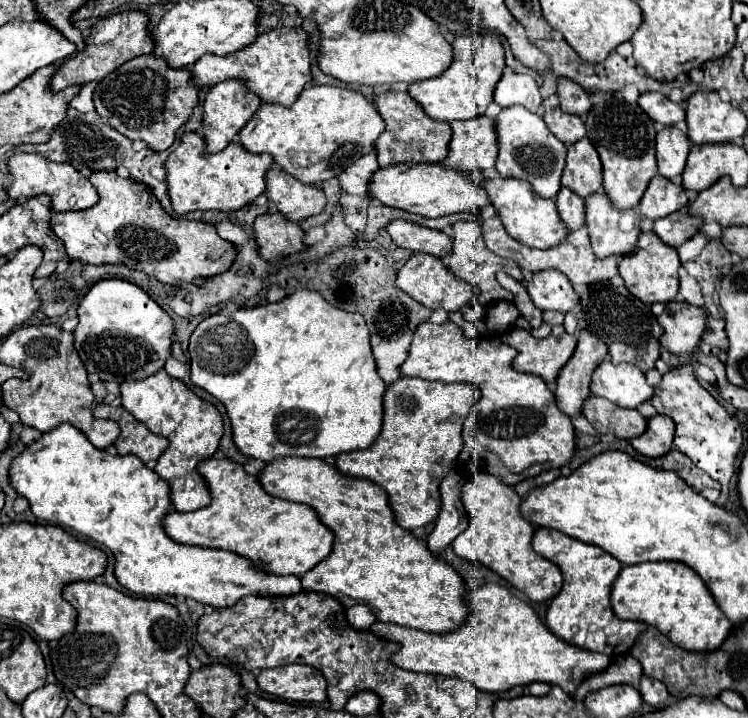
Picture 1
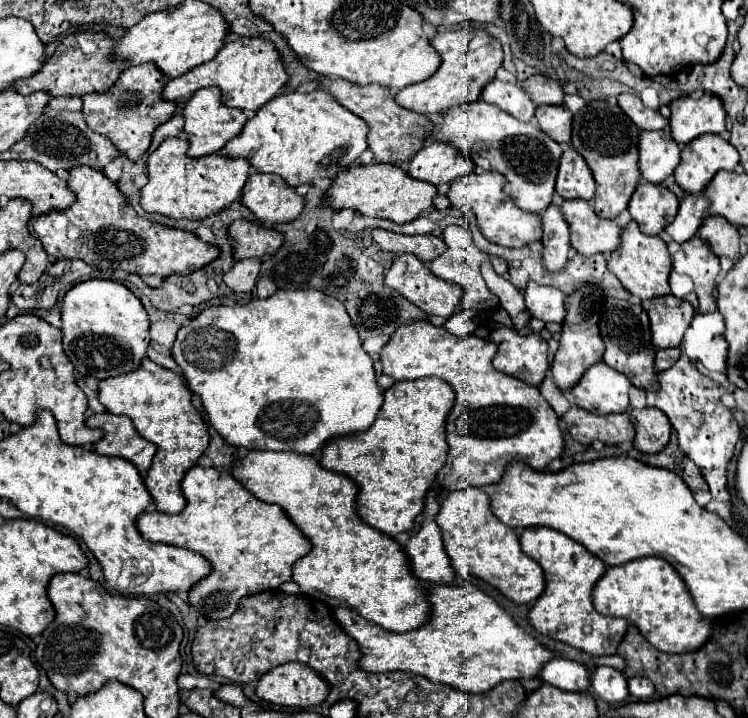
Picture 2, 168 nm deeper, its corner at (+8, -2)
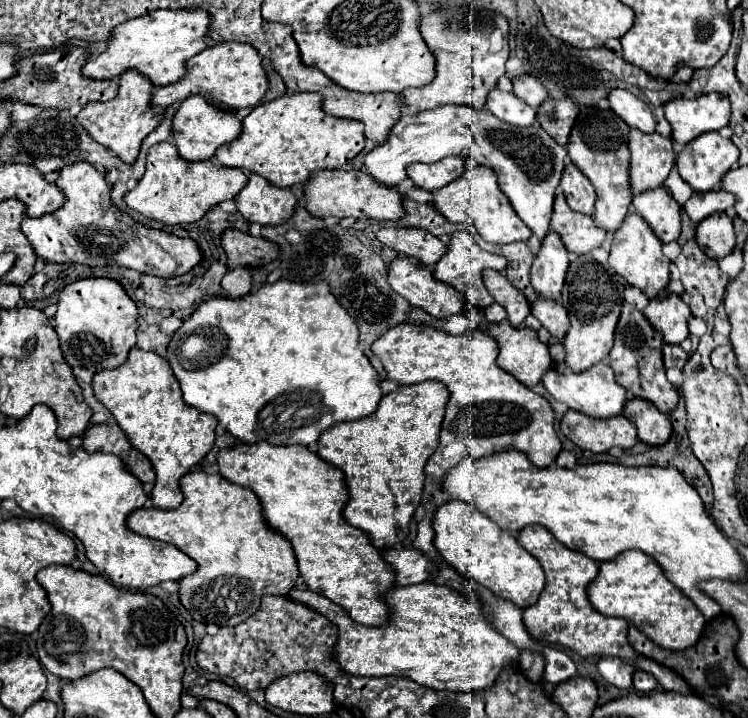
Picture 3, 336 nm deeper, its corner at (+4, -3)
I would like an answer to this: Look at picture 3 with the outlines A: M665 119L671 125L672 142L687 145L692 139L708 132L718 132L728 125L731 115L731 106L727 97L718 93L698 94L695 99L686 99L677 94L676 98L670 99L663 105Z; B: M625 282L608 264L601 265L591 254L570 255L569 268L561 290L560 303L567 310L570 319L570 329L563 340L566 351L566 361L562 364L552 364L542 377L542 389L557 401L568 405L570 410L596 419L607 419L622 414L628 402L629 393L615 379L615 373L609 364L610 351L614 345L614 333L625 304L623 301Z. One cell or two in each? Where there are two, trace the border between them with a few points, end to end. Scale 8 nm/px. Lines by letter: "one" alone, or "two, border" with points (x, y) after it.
A: one
B: two, border (608, 361), (599, 361), (580, 372), (575, 372), (565, 362)

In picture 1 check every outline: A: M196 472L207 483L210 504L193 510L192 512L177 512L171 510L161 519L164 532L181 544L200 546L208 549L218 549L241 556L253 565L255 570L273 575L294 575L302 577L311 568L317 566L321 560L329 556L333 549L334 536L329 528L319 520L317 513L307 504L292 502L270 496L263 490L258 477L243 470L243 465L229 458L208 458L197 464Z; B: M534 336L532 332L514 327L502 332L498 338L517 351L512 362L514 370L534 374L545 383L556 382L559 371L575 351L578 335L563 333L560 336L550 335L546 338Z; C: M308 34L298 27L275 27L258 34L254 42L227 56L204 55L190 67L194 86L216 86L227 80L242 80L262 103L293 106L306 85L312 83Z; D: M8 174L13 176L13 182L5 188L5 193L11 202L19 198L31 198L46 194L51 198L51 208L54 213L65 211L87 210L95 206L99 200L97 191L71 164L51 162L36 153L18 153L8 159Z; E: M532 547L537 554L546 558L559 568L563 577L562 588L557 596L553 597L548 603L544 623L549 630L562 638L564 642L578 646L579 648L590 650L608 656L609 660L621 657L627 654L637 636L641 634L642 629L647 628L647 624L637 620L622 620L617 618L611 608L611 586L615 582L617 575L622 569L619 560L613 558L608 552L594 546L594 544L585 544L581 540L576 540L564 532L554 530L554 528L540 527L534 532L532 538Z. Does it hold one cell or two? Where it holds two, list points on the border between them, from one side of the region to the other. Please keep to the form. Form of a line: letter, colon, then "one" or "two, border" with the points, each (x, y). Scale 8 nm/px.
A: one
B: one
C: one
D: one
E: one

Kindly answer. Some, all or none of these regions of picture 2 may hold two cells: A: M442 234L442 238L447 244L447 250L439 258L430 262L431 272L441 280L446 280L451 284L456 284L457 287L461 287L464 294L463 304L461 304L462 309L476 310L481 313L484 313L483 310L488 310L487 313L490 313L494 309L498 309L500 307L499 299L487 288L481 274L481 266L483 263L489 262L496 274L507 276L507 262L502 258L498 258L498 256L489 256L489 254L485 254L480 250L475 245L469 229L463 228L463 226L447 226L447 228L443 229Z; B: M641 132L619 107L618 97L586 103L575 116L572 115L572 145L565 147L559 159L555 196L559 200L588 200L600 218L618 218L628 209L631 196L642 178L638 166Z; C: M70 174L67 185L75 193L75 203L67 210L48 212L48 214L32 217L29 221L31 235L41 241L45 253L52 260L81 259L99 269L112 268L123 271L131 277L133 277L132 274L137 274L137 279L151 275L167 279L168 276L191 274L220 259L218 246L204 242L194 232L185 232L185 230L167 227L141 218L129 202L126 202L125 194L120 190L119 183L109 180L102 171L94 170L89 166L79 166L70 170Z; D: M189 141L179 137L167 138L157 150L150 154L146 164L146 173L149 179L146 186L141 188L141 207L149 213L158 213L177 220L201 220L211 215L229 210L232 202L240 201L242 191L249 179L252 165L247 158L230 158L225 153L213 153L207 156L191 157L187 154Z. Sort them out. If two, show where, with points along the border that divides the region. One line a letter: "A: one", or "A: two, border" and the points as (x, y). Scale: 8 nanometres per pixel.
A: one
B: two, border (572, 144), (573, 148), (584, 159), (594, 179), (595, 191), (591, 201)
C: one
D: one

